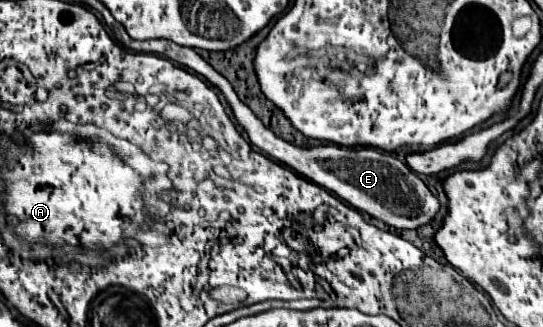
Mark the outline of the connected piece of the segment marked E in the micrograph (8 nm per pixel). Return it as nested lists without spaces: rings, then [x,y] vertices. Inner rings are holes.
[[[114,19],[114,23],[122,31],[122,45],[124,47],[128,47],[132,51],[140,51],[140,53],[164,55],[166,59],[170,59],[170,61],[174,61],[182,67],[194,69],[198,75],[208,79],[214,87],[220,89],[222,95],[226,95],[224,99],[228,101],[236,121],[240,123],[240,127],[248,133],[248,139],[252,141],[252,145],[256,145],[268,157],[288,165],[292,171],[296,171],[300,175],[308,175],[308,179],[312,179],[320,187],[328,189],[330,193],[334,193],[342,201],[350,203],[354,209],[364,211],[370,217],[374,217],[374,219],[378,219],[378,221],[382,221],[390,227],[396,227],[396,229],[418,229],[418,227],[430,225],[434,221],[434,217],[438,215],[440,201],[430,193],[426,183],[406,163],[402,163],[398,157],[394,157],[390,153],[382,153],[378,149],[342,149],[338,145],[322,145],[322,147],[302,149],[302,147],[290,145],[284,139],[276,137],[268,127],[264,127],[262,121],[250,111],[250,107],[244,105],[238,99],[236,91],[226,81],[226,77],[222,77],[212,65],[208,65],[194,49],[176,45],[174,41],[168,41],[168,39],[136,41],[128,35],[128,31],[122,27],[122,23],[118,23],[116,19]]]

